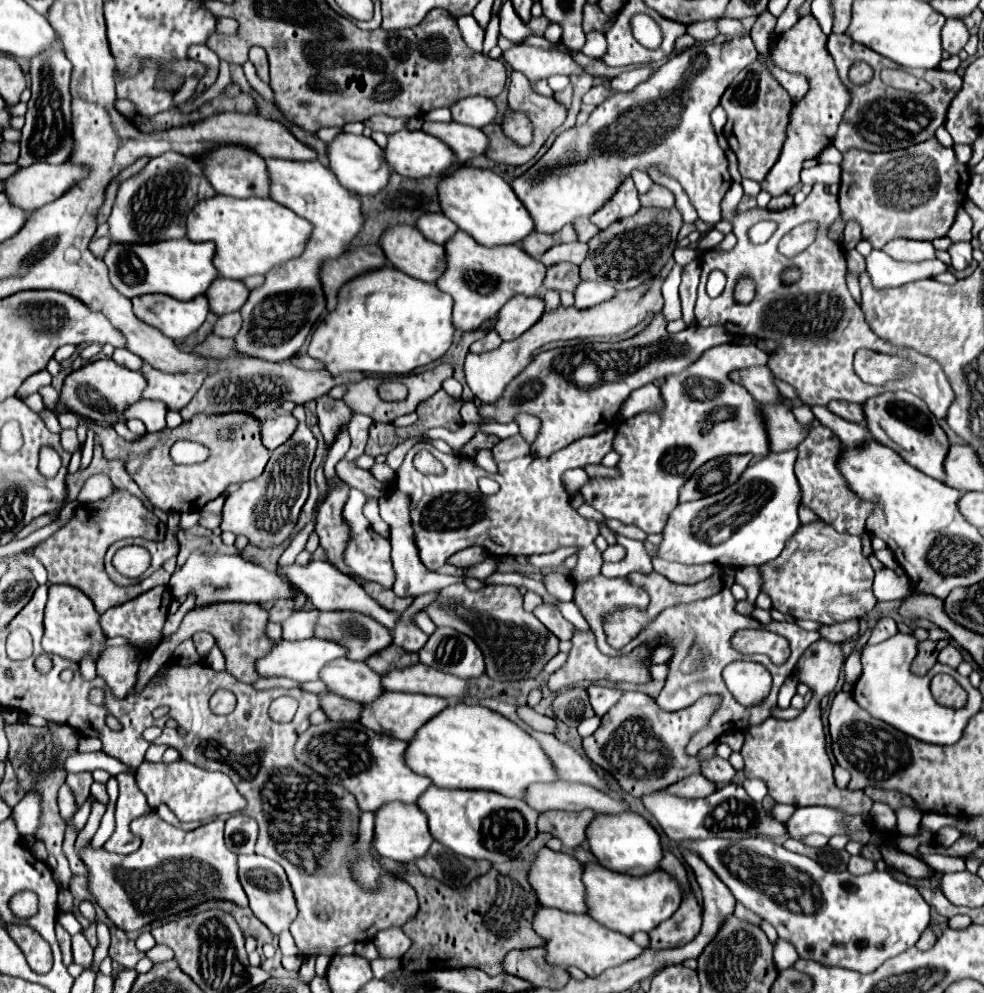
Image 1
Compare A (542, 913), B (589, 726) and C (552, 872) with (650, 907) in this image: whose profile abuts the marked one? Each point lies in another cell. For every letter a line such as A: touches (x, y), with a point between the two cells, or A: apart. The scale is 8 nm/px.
A: touches (606, 926)
B: apart
C: touches (584, 889)

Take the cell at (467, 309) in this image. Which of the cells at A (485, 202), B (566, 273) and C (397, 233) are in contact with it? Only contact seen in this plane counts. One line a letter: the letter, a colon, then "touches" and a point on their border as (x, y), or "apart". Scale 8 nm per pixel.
A: touches (477, 241)
B: touches (544, 278)
C: touches (445, 264)

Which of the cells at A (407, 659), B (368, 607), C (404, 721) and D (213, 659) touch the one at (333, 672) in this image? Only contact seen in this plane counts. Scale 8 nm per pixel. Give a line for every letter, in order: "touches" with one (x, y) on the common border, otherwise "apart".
A: touches (371, 669)
B: apart
C: touches (373, 699)
D: apart

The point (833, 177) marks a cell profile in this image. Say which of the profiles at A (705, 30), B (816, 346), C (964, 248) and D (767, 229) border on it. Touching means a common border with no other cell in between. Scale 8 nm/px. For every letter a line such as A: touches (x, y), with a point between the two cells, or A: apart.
A: apart
B: touches (819, 183)
C: apart
D: apart

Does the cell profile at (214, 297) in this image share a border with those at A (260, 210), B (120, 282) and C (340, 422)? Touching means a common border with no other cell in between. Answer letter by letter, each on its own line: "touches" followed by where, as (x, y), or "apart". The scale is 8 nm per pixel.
A: touches (229, 278)
B: touches (210, 284)
C: apart

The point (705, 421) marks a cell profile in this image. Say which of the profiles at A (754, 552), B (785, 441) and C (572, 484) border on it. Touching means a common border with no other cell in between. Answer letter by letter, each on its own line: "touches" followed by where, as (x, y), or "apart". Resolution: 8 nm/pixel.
A: touches (668, 517)
B: touches (764, 428)
C: touches (583, 484)

